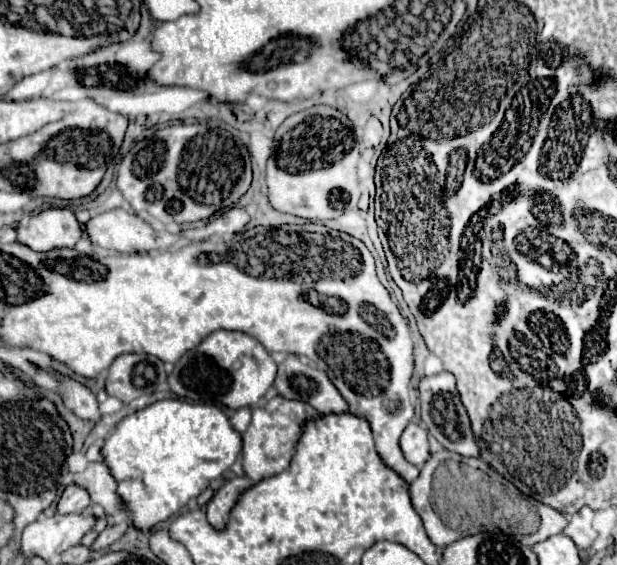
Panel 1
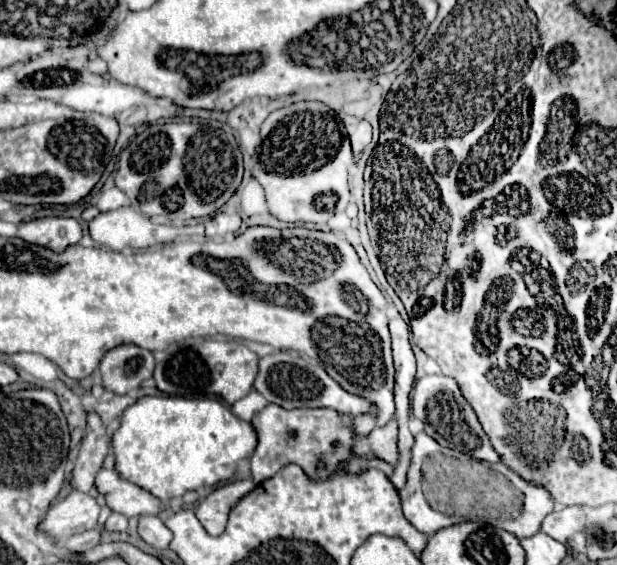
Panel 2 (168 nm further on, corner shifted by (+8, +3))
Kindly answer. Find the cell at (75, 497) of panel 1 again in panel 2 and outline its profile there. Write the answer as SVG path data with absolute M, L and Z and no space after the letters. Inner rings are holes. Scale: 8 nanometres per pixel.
M88 414L88 432L82 440L82 448L72 472L72 486L80 492L90 492L94 478L102 468L102 462L110 450L110 434L106 432L98 414Z

